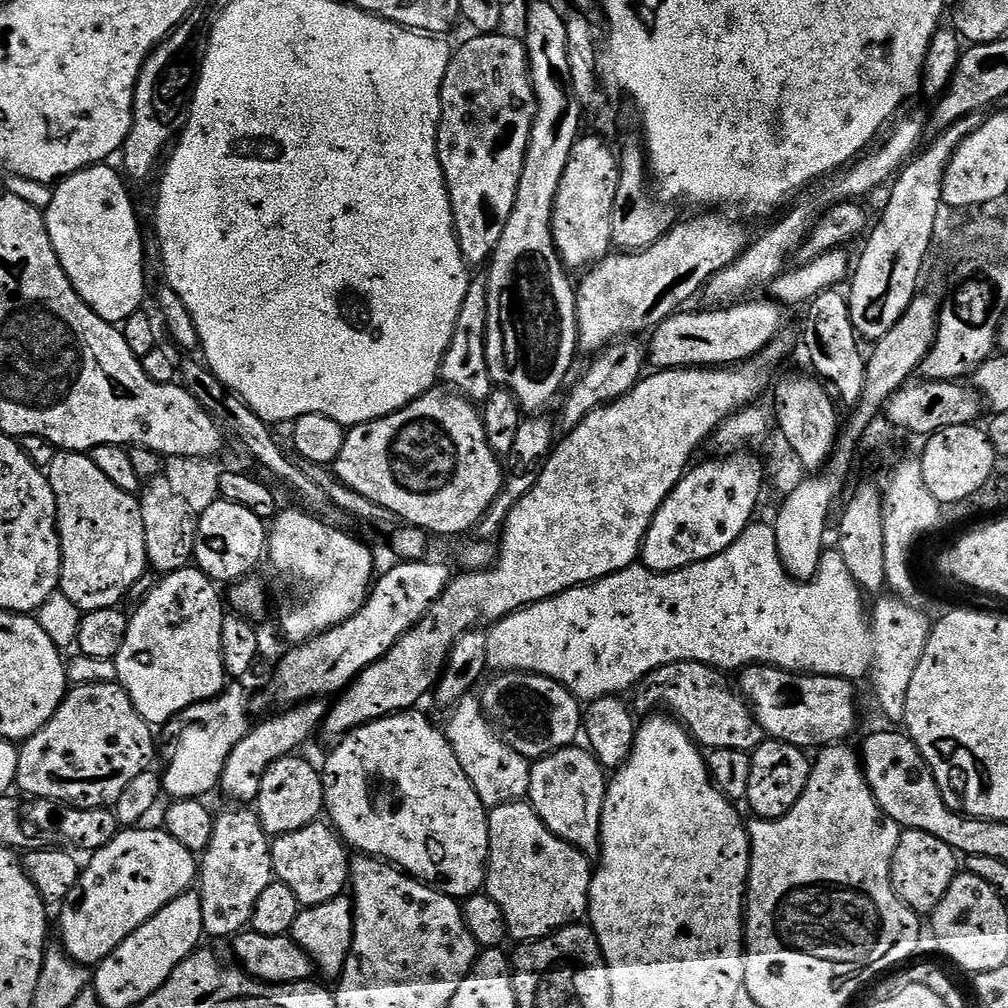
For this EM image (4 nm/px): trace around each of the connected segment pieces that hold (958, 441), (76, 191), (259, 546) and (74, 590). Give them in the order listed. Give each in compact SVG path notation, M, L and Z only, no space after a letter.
M976 424L946 426L946 430L938 430L923 444L924 453L918 456L922 466L922 482L926 482L926 490L930 490L942 506L970 498L970 494L974 494L974 490L990 478L998 459L994 446L990 446L987 431Z
M94 164L59 181L53 191L53 201L44 212L44 221L58 262L76 293L88 303L94 314L98 314L98 318L120 326L141 311L143 305L140 303L144 300L144 236L140 233L140 220L136 217L132 196L124 185L125 177L108 167L112 166Z
M217 498L204 512L199 513L197 522L195 567L217 582L239 582L256 568L256 563L266 556L268 533L265 521L246 506Z
M57 451L54 462L46 470L50 486L56 499L56 529L60 531L60 586L64 593L81 613L115 608L120 599L127 594L149 571L146 550L146 533L143 530L141 501L126 490L118 490L98 466L94 466L91 455L83 452Z

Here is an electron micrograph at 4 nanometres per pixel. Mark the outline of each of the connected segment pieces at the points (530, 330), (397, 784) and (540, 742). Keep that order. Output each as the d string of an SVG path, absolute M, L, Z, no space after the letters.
M532 4L528 8L528 33L523 33L524 49L528 51L528 69L532 75L532 89L536 95L536 117L530 130L528 139L528 149L526 158L522 166L522 178L518 178L518 190L514 198L514 210L510 210L510 218L506 222L506 230L502 230L502 238L498 246L492 252L492 259L487 265L486 283L488 285L488 331L484 333L484 349L486 350L486 362L492 375L493 381L499 387L506 388L513 392L518 398L521 409L528 414L536 414L539 408L544 408L560 392L560 387L564 384L564 379L568 376L568 371L572 368L572 359L578 353L578 333L576 331L576 293L574 284L568 281L570 276L569 269L564 267L560 261L560 255L556 249L556 243L552 237L552 215L554 214L554 198L558 194L558 182L562 182L562 174L566 171L566 162L570 159L570 150L574 150L574 142L580 139L582 129L580 129L580 113L582 107L576 100L575 92L572 89L570 65L567 58L567 32L565 28L565 17L552 4Z
M409 710L396 712L393 716L387 716L381 720L371 720L360 728L354 729L339 740L336 748L322 763L322 775L324 778L324 806L327 819L331 827L335 829L341 840L353 853L371 856L375 859L395 864L402 872L409 876L415 876L430 884L434 888L457 898L475 896L484 888L484 878L488 875L488 813L489 809L484 807L478 798L470 778L466 778L466 770L462 770L462 762L458 762L458 754L450 746L447 735L440 732L420 713L420 710Z
M500 672L493 676L496 677L485 686L484 693L479 693L478 699L480 701L480 707L484 709L484 715L487 716L492 727L499 732L501 738L503 738L514 751L518 754L522 754L525 760L535 762L540 760L543 756L549 756L551 752L557 752L563 748L571 748L577 743L578 737L582 732L582 704L581 701L577 700L576 695L574 695L570 689L559 684L558 681L550 679L549 676L539 676L537 672Z

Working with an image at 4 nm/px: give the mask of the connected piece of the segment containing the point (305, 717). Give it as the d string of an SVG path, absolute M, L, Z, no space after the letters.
M323 699L305 700L302 704L294 704L277 711L280 712L277 716L262 721L257 728L256 725L249 727L238 746L230 750L230 758L226 758L226 766L220 775L219 791L224 791L237 805L251 805L258 798L262 778L266 778L270 766L293 755L315 732L319 733L329 711L329 705Z

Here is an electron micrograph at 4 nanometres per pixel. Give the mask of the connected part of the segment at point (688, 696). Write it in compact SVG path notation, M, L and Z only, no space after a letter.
M674 662L662 666L658 670L654 670L649 676L645 676L634 689L636 695L636 704L634 700L634 708L637 713L652 714L665 704L667 711L671 713L675 719L679 720L688 730L689 736L700 745L701 749L711 750L742 750L751 753L752 749L759 744L765 743L766 737L762 726L756 721L756 716L752 712L752 707L748 701L740 695L739 691L727 680L725 673L719 668L712 668L709 664L702 662Z

